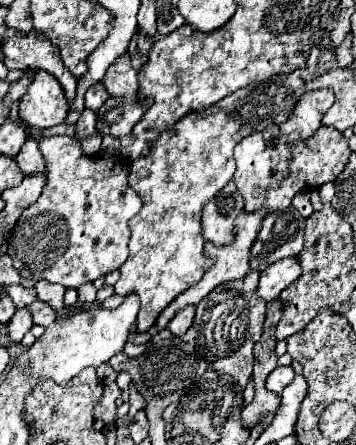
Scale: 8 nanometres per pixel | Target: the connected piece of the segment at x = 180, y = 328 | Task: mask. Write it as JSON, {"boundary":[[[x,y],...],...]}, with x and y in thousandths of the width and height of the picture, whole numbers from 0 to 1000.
{"boundary":[[[520,690],[514,699],[497,699],[492,712],[475,721],[469,739],[486,748],[486,753],[514,753],[537,726],[542,726],[542,712],[548,712],[548,690]]]}

